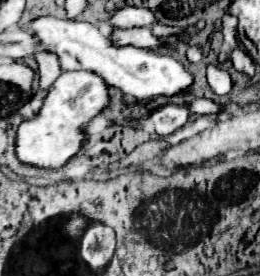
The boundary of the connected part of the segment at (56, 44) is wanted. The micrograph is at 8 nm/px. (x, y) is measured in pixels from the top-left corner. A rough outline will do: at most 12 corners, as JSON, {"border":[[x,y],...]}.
{"border":[[89,22],[29,24],[63,70],[91,70],[135,98],[183,96],[173,56],[119,46]]}

